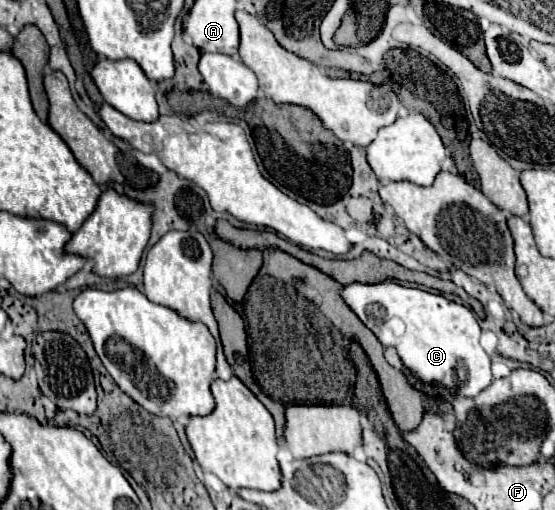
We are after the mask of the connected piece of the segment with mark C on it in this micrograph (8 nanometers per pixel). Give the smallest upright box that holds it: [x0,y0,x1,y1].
[342,282,492,398]

